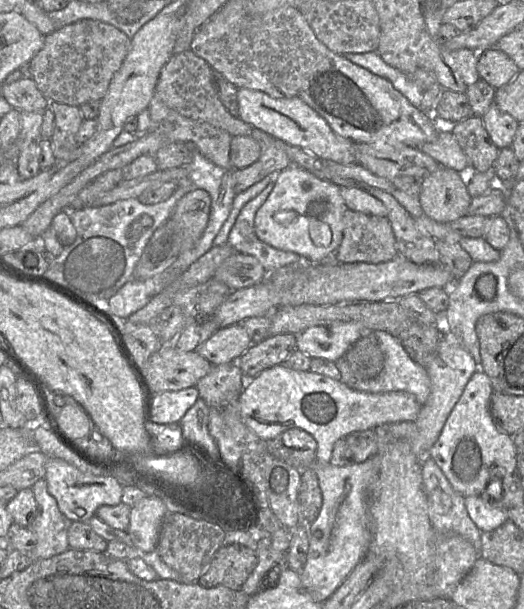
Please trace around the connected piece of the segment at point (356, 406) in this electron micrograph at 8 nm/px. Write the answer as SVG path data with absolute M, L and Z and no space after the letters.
M283 364L269 367L254 378L246 380L246 384L239 396L239 412L242 421L262 440L270 440L280 433L292 429L302 429L313 436L317 443L315 462L328 464L330 462L334 443L344 439L355 431L364 431L385 427L387 424L398 422L415 422L422 405L416 397L405 391L384 393L369 393L349 388L341 381L313 373L311 371L297 371L285 367Z

